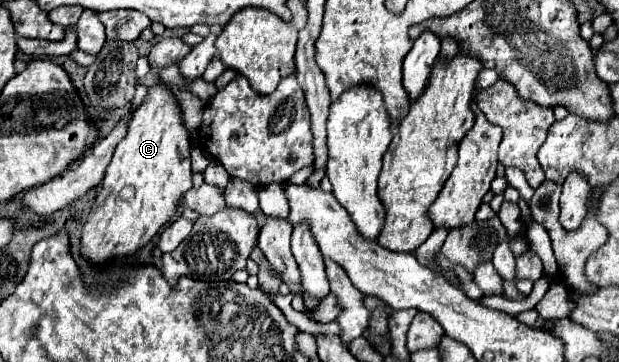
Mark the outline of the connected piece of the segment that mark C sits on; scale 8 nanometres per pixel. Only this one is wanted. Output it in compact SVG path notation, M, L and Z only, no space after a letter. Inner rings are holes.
M157 83L147 89L147 97L135 109L127 125L127 135L117 145L113 159L101 181L101 193L95 199L95 205L83 225L81 235L81 253L93 263L105 263L117 255L131 255L169 221L175 213L175 207L181 195L191 189L191 159L189 159L189 129L181 113L177 95L167 87L167 83Z

